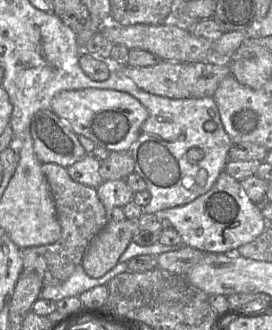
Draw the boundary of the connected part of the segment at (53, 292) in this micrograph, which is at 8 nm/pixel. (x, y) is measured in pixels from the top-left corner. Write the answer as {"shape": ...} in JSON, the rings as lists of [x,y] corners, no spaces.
{"shape":[[[118,262],[110,271],[99,278],[89,277],[83,266],[78,265],[71,276],[63,283],[56,286],[43,287],[39,297],[42,299],[53,300],[55,302],[81,293],[99,285],[107,285],[116,275],[127,272],[127,262]]]}

